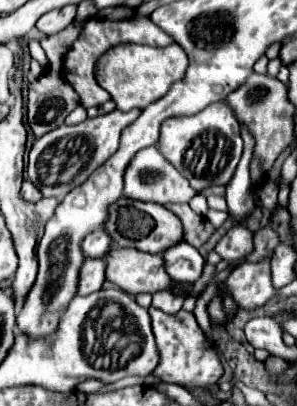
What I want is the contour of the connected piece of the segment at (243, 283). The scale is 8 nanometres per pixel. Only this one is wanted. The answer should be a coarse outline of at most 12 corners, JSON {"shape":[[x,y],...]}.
{"shape":[[270,260],[234,268],[226,286],[238,308],[254,310],[276,296]]}

